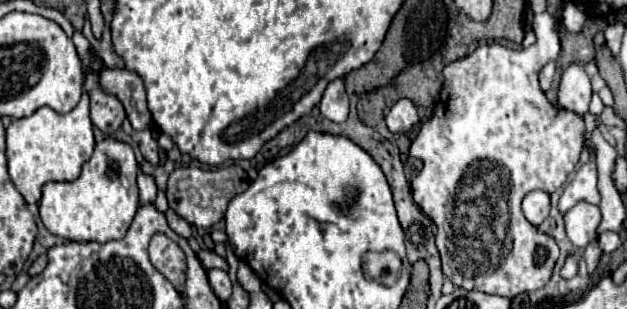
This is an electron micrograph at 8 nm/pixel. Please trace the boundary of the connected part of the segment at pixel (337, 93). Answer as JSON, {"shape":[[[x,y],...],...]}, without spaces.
{"shape":[[[334,79],[330,81],[330,85],[326,87],[322,101],[320,101],[320,113],[336,123],[342,123],[348,117],[348,93],[344,91],[344,81],[342,79]]]}

